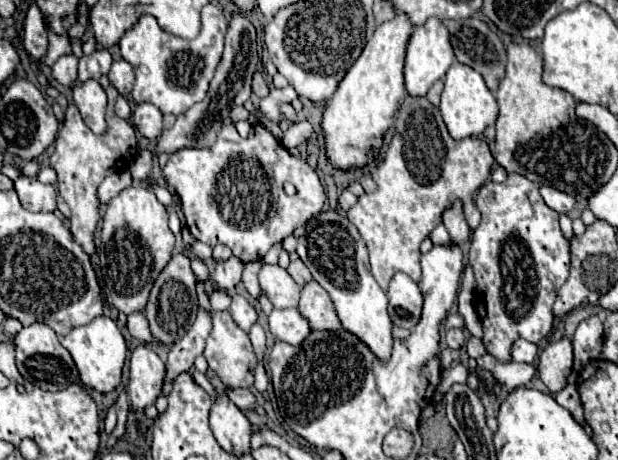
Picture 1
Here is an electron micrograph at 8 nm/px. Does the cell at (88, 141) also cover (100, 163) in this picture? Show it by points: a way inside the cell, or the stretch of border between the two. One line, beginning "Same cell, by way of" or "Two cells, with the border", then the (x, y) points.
Same cell, by way of (93, 152)

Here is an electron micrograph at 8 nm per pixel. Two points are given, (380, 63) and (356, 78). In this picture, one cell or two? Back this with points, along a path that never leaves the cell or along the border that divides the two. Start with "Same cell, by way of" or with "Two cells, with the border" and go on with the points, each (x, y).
Same cell, by way of (365, 67)

